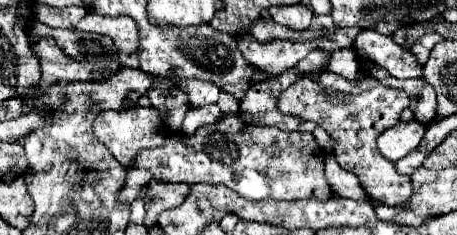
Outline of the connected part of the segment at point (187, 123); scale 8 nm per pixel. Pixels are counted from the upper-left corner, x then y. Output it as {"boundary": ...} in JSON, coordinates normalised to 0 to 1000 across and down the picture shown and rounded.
{"boundary":[[[449,447],[449,455],[435,455],[435,464],[414,464],[409,489],[405,489],[396,557],[405,574],[422,574],[440,532],[475,523],[484,506],[492,506],[492,489],[479,472],[479,447]]]}

